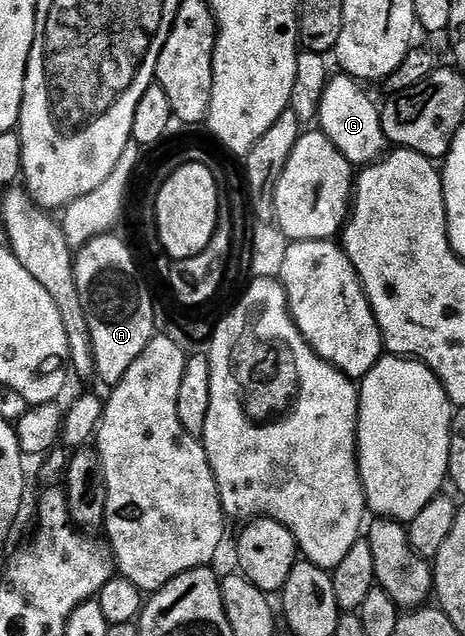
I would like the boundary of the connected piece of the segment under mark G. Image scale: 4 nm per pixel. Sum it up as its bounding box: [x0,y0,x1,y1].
[317,75,388,166]

